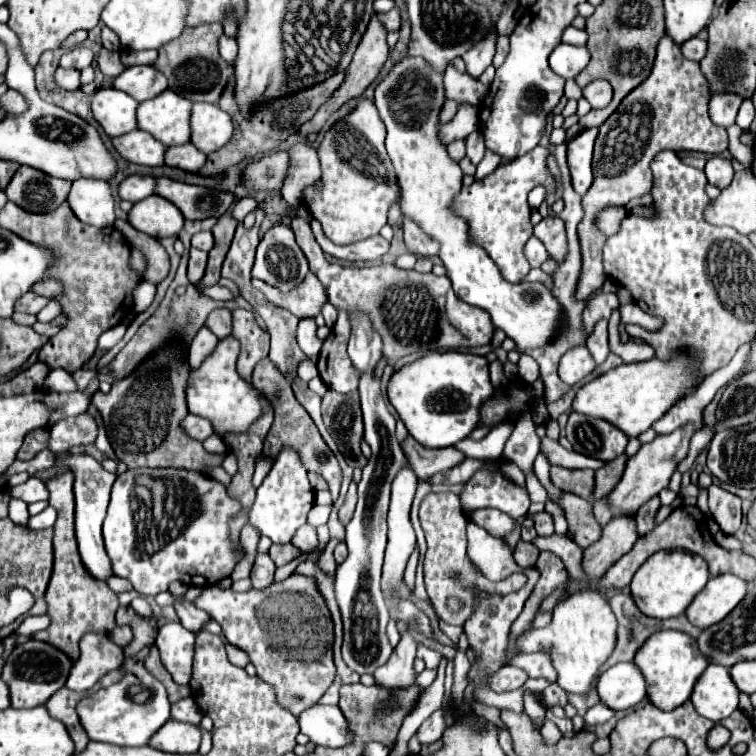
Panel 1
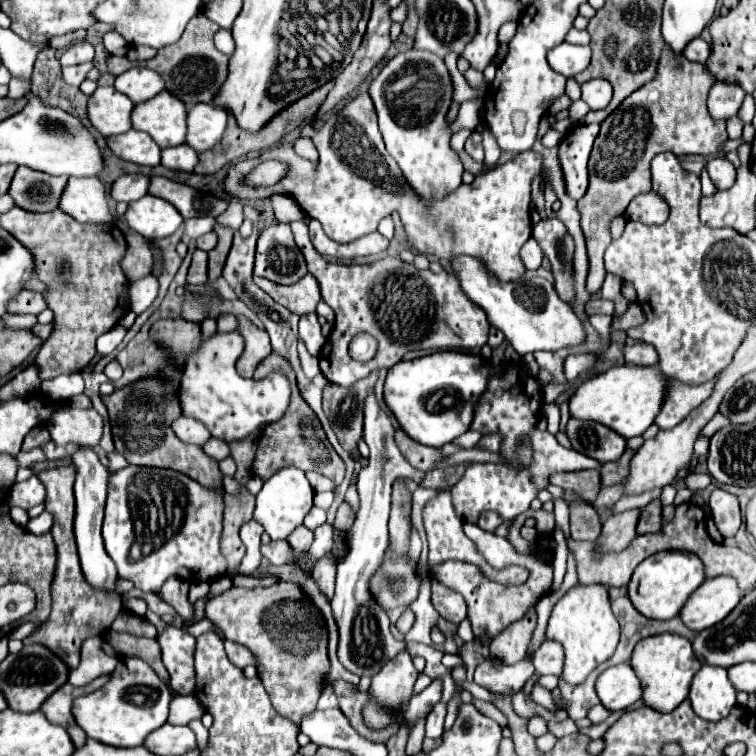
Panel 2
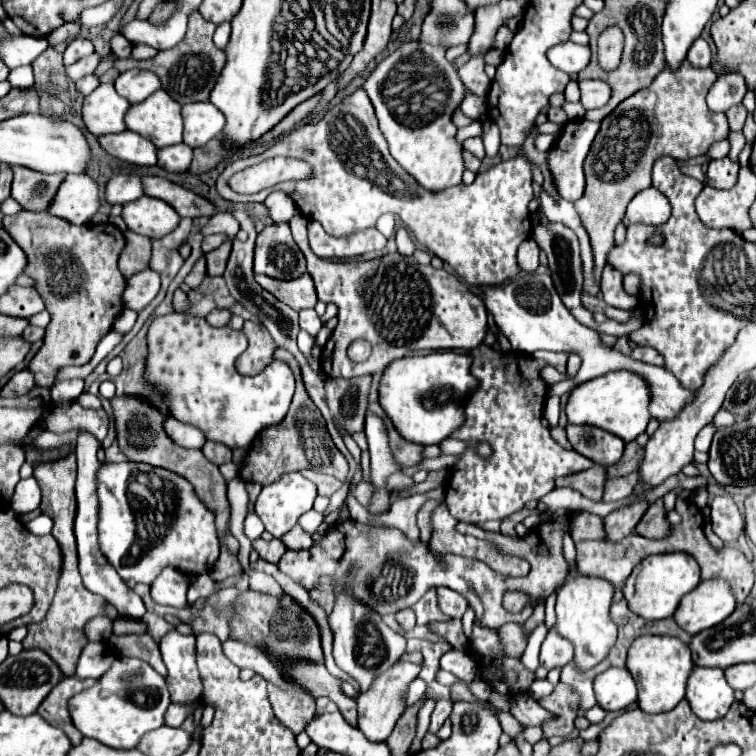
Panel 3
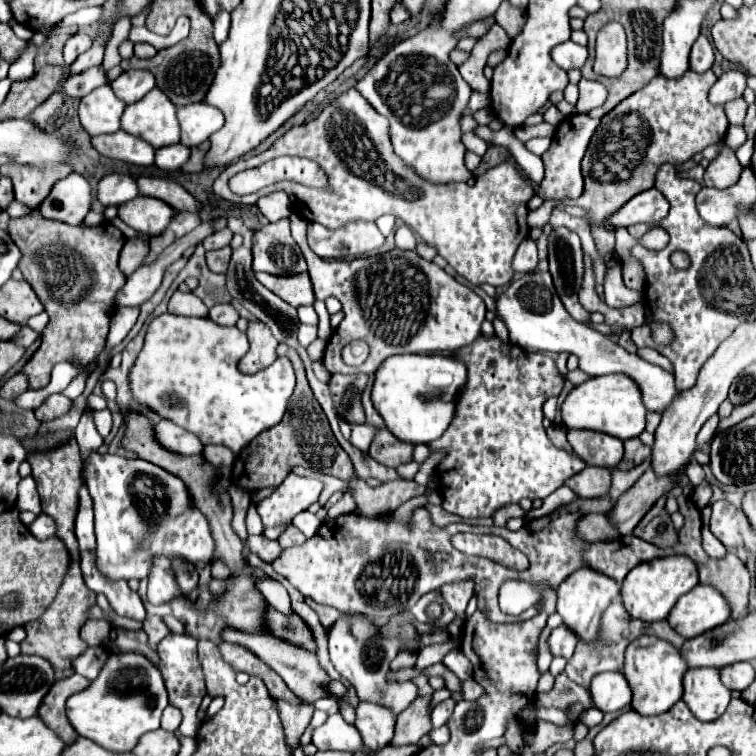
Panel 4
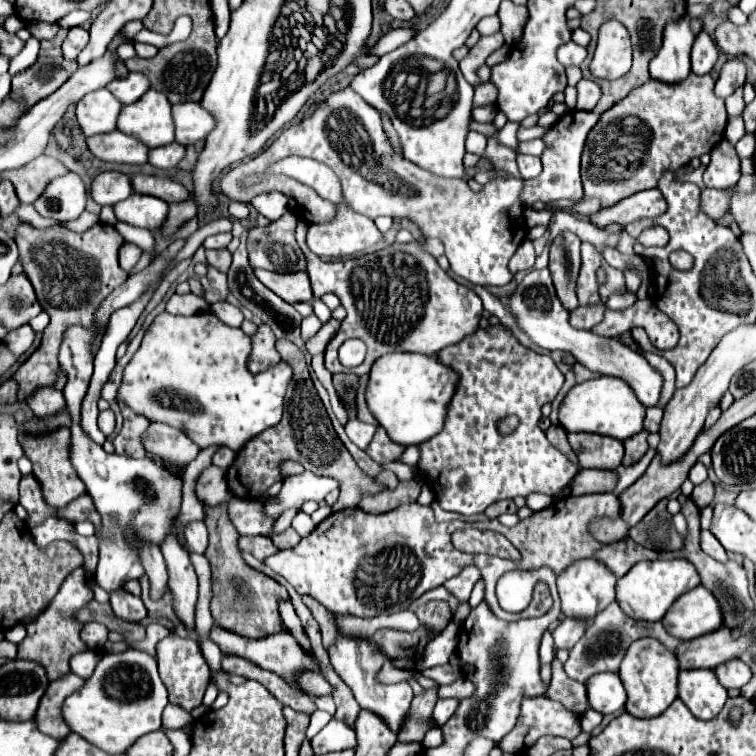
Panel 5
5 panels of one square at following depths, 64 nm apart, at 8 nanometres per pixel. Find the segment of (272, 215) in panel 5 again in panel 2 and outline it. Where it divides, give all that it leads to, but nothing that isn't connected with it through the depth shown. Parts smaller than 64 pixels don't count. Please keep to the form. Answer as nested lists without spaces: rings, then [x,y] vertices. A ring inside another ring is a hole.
[[[274,194],[272,196],[272,204],[274,204],[274,214],[280,222],[292,222],[292,220],[304,220],[308,218],[300,206],[296,204],[294,198],[284,196],[284,194]]]

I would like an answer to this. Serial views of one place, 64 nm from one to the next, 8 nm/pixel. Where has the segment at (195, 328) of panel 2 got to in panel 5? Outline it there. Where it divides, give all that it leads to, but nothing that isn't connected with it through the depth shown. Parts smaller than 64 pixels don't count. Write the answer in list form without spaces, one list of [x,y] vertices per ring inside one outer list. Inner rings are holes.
[[[162,312],[150,324],[138,352],[126,366],[118,400],[124,400],[134,412],[144,414],[152,422],[164,422],[184,430],[200,448],[228,446],[238,452],[250,438],[280,422],[284,396],[292,380],[292,368],[284,360],[266,372],[248,372],[246,360],[250,350],[250,336],[246,336],[240,328],[222,324],[216,316],[212,316],[212,312],[196,316],[174,316]]]

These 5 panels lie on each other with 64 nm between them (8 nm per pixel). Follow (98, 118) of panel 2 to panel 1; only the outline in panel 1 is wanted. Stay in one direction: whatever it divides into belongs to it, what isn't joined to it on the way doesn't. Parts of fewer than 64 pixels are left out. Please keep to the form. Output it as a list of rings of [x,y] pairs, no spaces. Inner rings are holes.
[[[100,88],[92,100],[92,114],[110,138],[138,128],[136,108],[138,102],[116,88]]]

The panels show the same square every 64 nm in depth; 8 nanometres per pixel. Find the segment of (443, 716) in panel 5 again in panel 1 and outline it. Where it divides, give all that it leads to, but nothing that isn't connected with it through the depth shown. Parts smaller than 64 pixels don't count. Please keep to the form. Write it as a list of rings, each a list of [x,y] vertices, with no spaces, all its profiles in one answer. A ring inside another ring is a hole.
[[[436,710],[436,712],[418,728],[416,738],[418,738],[418,742],[420,742],[422,746],[428,746],[428,744],[436,742],[438,738],[442,738],[444,728],[446,728],[446,724],[444,724],[444,712],[442,712],[442,710]]]

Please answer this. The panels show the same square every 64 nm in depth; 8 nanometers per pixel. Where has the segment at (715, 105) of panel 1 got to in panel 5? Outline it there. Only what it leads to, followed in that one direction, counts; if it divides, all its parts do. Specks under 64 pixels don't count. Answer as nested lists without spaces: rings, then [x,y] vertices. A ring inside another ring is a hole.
[[[732,58],[722,66],[720,76],[716,80],[714,94],[720,98],[728,98],[734,90],[742,88],[744,82],[746,82],[746,64],[738,58]]]

